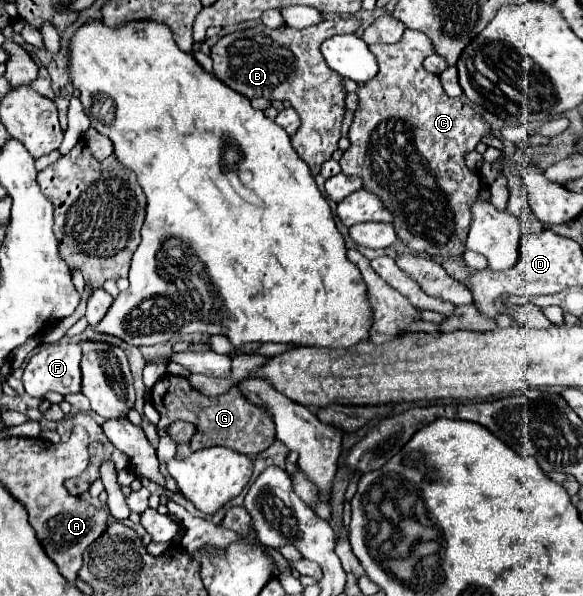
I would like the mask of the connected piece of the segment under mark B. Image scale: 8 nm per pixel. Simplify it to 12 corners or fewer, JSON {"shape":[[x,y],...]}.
{"shape":[[356,19],[224,35],[214,77],[290,101],[292,147],[318,175],[338,149],[342,75],[318,63]]}

